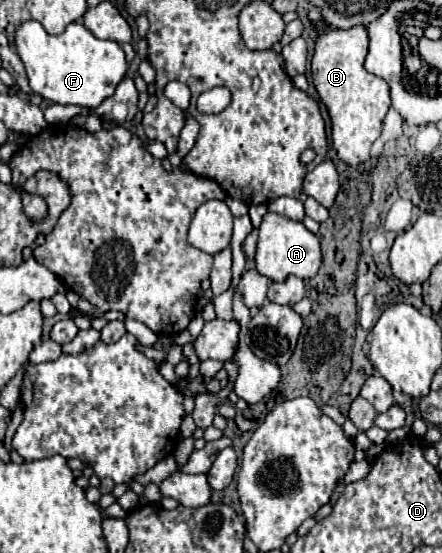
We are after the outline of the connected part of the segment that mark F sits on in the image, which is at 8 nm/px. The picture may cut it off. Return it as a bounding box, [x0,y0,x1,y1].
[16,21,128,109]

